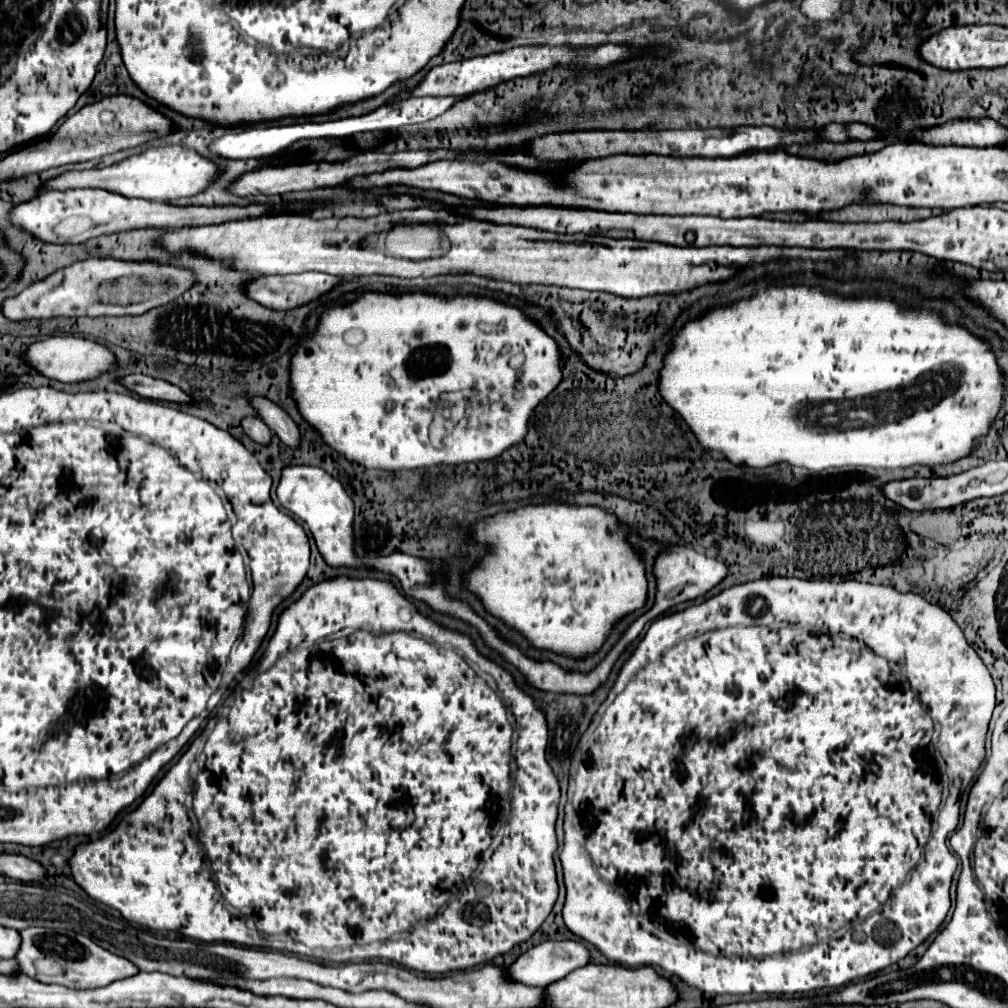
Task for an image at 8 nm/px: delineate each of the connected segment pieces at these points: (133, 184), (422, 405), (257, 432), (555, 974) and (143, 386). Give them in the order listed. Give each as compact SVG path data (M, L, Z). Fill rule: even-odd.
M169 144L169 146L153 146L141 154L129 156L113 166L105 168L91 168L85 172L67 172L59 178L47 182L45 190L67 190L67 188L103 188L107 192L125 196L125 198L143 198L143 200L159 200L159 202L173 202L179 198L191 198L209 188L213 180L217 180L221 170L215 166L213 160L197 154L195 150Z
M363 294L359 296L353 304L349 306L339 306L339 308L331 308L321 316L319 328L313 336L309 336L295 352L293 360L291 360L291 388L293 388L293 396L297 400L299 412L303 414L303 418L317 428L317 432L321 432L323 440L335 448L337 452L343 452L347 460L355 460L357 464L363 464L367 468L383 468L383 470L413 470L413 468L425 468L425 466L433 466L433 464L461 464L461 462L479 462L479 460L489 460L499 456L505 448L513 446L515 442L521 442L527 430L527 418L533 412L535 404L539 404L539 400L543 400L543 396L547 396L551 392L551 388L555 388L555 384L559 384L561 380L561 370L559 370L559 352L557 346L553 342L553 338L549 338L529 316L525 316L521 310L501 304L497 300L489 300L489 298L475 298L475 296L455 296L455 298L441 298L441 296L431 296L431 294L403 294L403 296L393 296L393 294ZM461 390L471 390L477 392L471 398L467 398L469 402L475 404L477 410L481 410L481 398L485 396L489 400L489 404L485 406L485 410L479 412L479 426L477 428L467 428L467 426L455 426L445 438L443 438L443 448L435 448L429 440L429 418L431 418L431 402L435 398L441 396L441 392L461 392Z
M243 418L243 428L247 432L247 436L257 442L257 444L271 444L271 430L269 426L261 420L261 418Z
M547 940L547 942L541 942L533 948L529 948L525 954L521 954L515 960L515 964L511 964L507 968L507 972L513 980L519 980L523 984L547 986L547 984L561 980L569 972L573 972L573 970L577 970L577 968L581 968L589 962L591 962L591 952L587 950L587 946L583 942L577 942L577 940Z
M133 374L123 378L123 384L137 392L143 398L151 398L151 400L163 400L163 402L177 402L177 404L191 404L191 396L187 392L183 392L181 388L165 382L165 380L155 380L151 376L143 376L143 374Z

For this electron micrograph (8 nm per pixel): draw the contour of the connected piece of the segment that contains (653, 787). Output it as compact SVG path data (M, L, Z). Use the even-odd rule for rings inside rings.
M761 578L755 582L731 586L723 590L721 594L701 602L693 604L683 612L675 612L669 616L657 618L645 638L639 642L631 658L623 664L619 678L608 693L606 700L598 710L604 710L601 720L594 720L597 725L590 725L579 741L579 748L573 756L573 762L579 762L577 776L575 776L575 794L569 800L571 812L565 812L565 846L561 850L561 864L565 874L565 888L567 888L567 900L563 906L563 920L565 926L581 936L583 940L597 946L607 958L617 960L621 964L629 964L629 968L639 966L659 966L665 972L679 976L687 984L703 990L705 994L805 994L821 988L841 988L849 982L861 980L869 974L875 974L901 958L905 958L913 948L917 948L929 934L933 934L941 922L945 920L949 912L949 886L951 878L957 868L957 860L951 854L947 840L949 834L955 832L959 824L959 796L969 786L971 778L981 766L981 760L985 756L985 734L991 720L991 712L995 708L995 684L991 680L991 674L983 660L977 656L977 652L967 644L963 630L957 626L957 622L939 606L929 604L915 592L901 594L891 586L875 586L875 584L861 584L861 582L829 582L829 580L799 580L799 578ZM931 712L933 720L941 724L941 756L947 764L947 780L949 780L949 794L941 808L941 772L935 762L935 758L929 754L929 742L933 736L933 720L927 714Z

